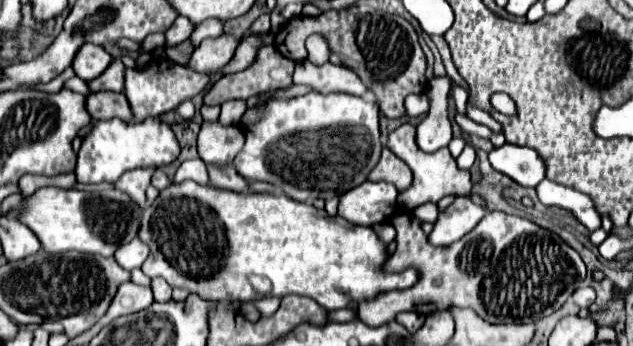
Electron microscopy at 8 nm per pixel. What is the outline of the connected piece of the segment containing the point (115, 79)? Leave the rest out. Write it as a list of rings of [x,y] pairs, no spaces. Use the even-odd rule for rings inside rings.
[[[112,59],[112,65],[96,77],[96,81],[88,81],[88,87],[92,91],[116,91],[120,93],[124,89],[124,65],[120,59]]]

